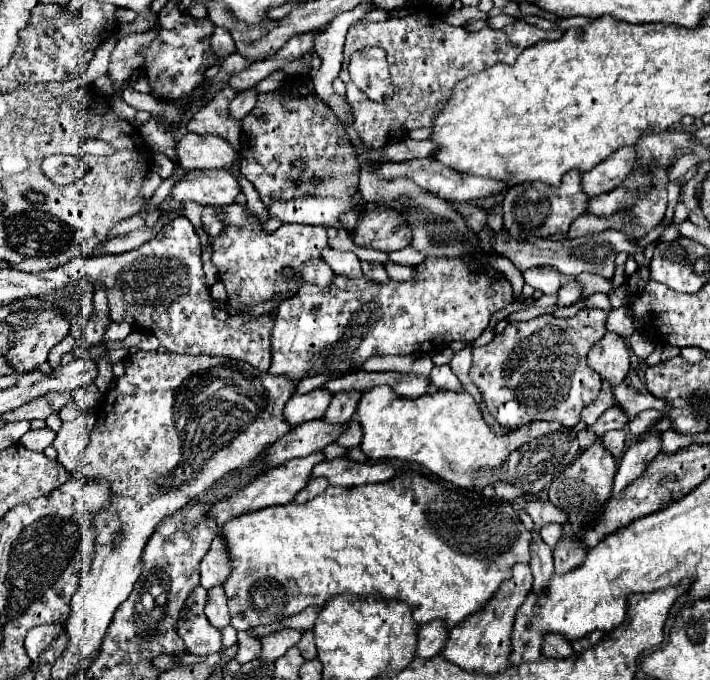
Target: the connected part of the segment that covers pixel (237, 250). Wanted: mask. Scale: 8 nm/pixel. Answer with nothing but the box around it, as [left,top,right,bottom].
[213,219,335,309]

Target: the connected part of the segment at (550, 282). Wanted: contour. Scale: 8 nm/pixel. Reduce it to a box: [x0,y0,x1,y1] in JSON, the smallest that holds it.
[523,267,561,295]

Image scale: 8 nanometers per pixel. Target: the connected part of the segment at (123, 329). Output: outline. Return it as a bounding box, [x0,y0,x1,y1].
[103,321,131,341]

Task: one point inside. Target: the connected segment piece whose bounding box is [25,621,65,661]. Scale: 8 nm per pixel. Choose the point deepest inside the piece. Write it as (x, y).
(38, 639)

